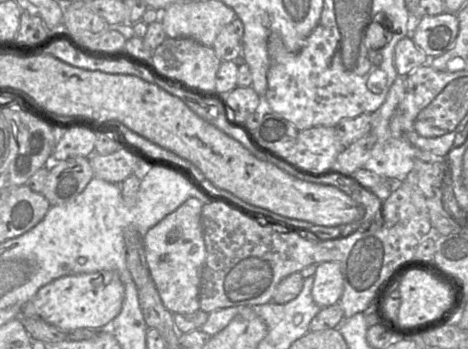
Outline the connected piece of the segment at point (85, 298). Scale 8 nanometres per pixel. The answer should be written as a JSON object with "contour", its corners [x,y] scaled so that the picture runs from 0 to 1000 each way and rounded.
{"contour":[[[237,774],[141,788],[88,822],[68,854],[77,900],[137,951],[162,943],[229,943],[256,897],[267,828],[254,788]]]}

